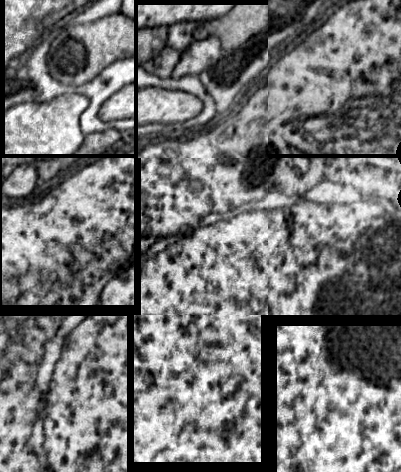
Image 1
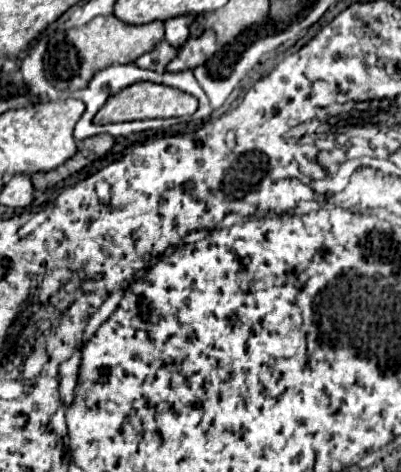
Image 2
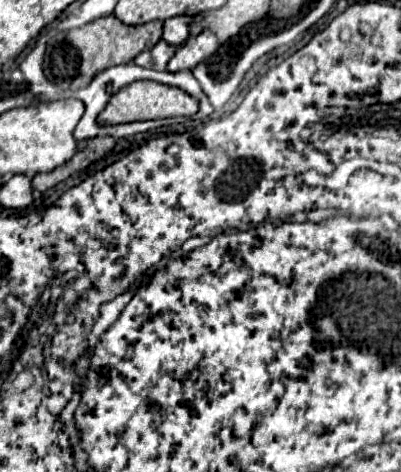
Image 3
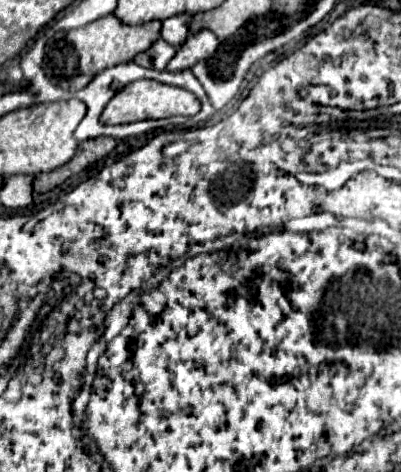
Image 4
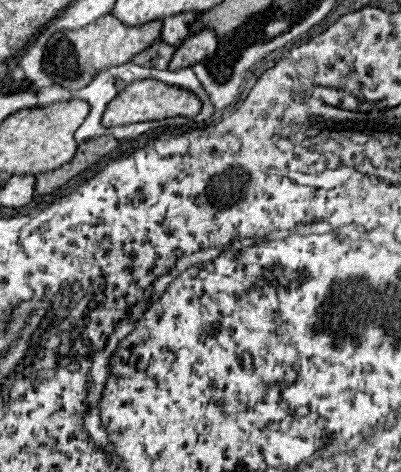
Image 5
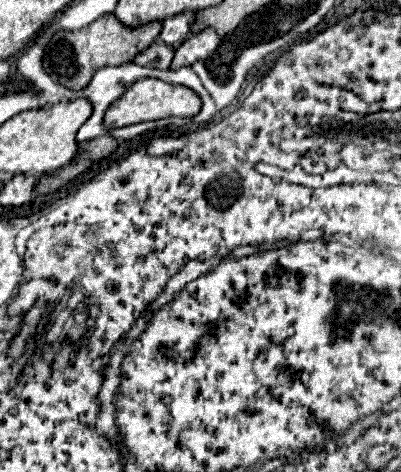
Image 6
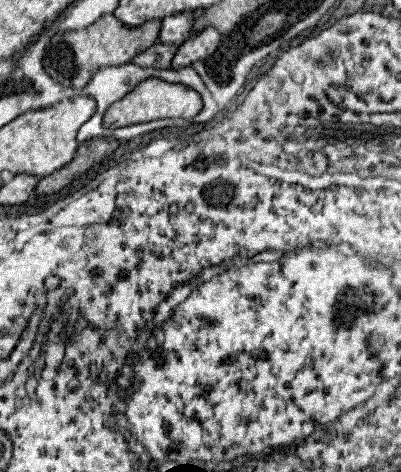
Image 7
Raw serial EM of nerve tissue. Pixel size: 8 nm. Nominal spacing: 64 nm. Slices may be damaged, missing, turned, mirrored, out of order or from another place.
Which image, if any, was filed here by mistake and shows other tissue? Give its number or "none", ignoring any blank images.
none

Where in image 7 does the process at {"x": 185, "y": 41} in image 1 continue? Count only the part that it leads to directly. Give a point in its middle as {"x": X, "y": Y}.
{"x": 175, "y": 31}

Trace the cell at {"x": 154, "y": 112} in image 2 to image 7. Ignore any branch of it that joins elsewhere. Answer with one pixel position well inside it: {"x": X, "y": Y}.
{"x": 153, "y": 99}

